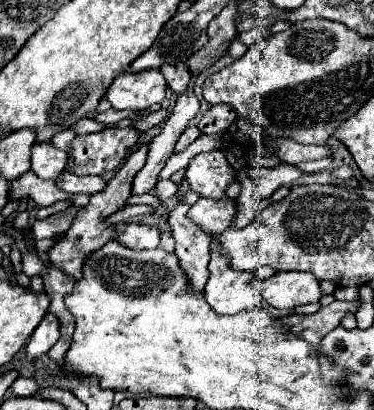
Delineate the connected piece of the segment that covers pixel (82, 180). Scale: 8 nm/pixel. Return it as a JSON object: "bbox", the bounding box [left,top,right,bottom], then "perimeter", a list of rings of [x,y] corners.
{"bbox":[56,171,106,195],"perimeter":[[[62,171],[56,179],[56,185],[58,185],[58,189],[62,189],[66,193],[92,195],[92,193],[102,191],[106,181],[98,175],[76,175],[76,173],[70,173],[70,171]]]}

